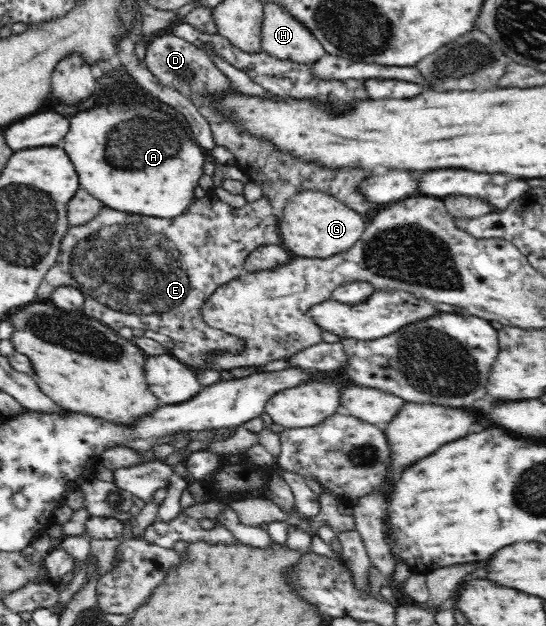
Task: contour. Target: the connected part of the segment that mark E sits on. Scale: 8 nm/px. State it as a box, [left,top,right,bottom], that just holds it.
[37,191,282,371]

